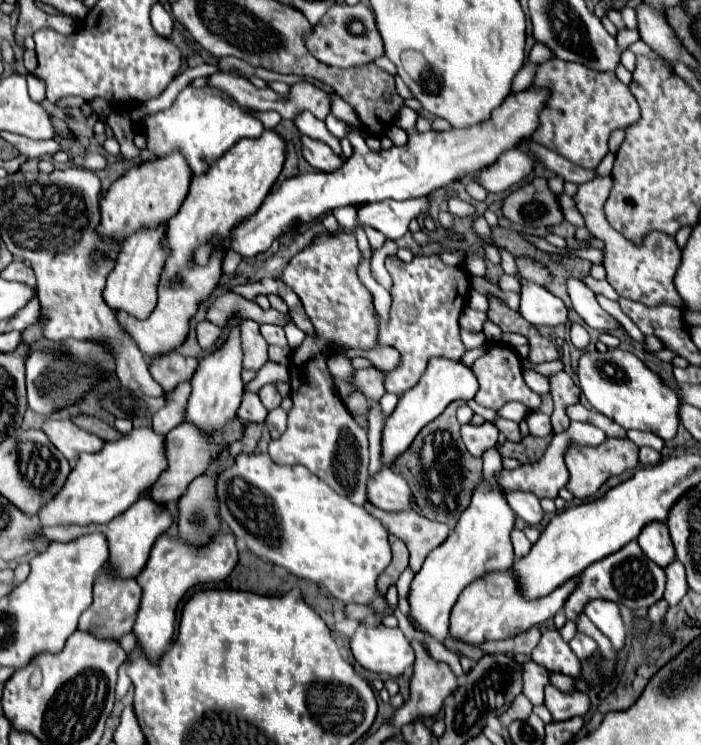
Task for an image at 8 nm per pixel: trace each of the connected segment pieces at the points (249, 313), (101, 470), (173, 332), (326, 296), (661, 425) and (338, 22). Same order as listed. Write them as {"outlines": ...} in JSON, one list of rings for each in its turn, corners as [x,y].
{"outlines":[[[[226,292],[214,300],[214,304],[208,308],[206,318],[216,326],[226,326],[230,320],[254,320],[256,324],[280,324],[284,326],[290,316],[284,316],[276,312],[274,308],[262,310],[254,300],[248,300],[240,294]]],[[[134,428],[126,438],[106,442],[102,452],[80,456],[64,488],[38,510],[42,526],[88,526],[106,524],[116,518],[120,512],[128,510],[166,468],[162,446],[164,436],[158,436],[152,428]]],[[[264,132],[260,136],[260,140],[240,140],[240,144],[236,144],[236,148],[228,150],[216,164],[212,164],[212,168],[202,174],[202,176],[194,176],[192,184],[190,184],[190,192],[186,196],[186,200],[182,202],[178,214],[174,218],[168,220],[166,224],[166,236],[164,236],[164,248],[168,250],[168,258],[166,264],[162,268],[160,274],[160,282],[158,282],[158,302],[150,314],[150,318],[146,320],[138,320],[134,316],[128,316],[128,312],[124,310],[116,310],[116,320],[120,322],[120,326],[124,328],[124,332],[136,342],[136,346],[140,348],[140,352],[144,354],[144,358],[150,362],[158,356],[164,356],[168,352],[174,352],[176,348],[180,348],[190,332],[190,320],[194,318],[194,314],[198,312],[200,304],[216,290],[220,278],[222,278],[222,260],[226,256],[226,248],[214,248],[208,264],[200,266],[194,264],[194,252],[212,242],[214,236],[220,236],[220,240],[230,240],[232,230],[242,224],[246,218],[250,218],[266,200],[266,196],[270,194],[272,184],[276,182],[280,170],[284,164],[284,140],[276,134],[276,132]]],[[[344,206],[336,208],[332,214],[342,230],[316,236],[280,274],[280,280],[300,298],[310,322],[314,324],[314,334],[308,334],[290,354],[292,410],[288,412],[288,428],[278,440],[270,442],[268,452],[276,464],[302,464],[340,496],[354,504],[364,504],[368,482],[368,436],[338,396],[334,378],[328,370],[328,358],[338,348],[376,348],[378,320],[374,298],[358,276],[362,252],[354,236],[358,228],[356,208]]],[[[620,348],[608,350],[606,354],[584,352],[578,364],[578,380],[590,406],[622,428],[652,432],[662,440],[672,440],[676,436],[680,406],[676,392],[632,352]]],[[[358,2],[356,6],[338,6],[336,4],[336,8],[330,8],[328,16],[324,16],[324,20],[320,20],[314,26],[312,36],[306,36],[306,44],[308,44],[308,50],[312,52],[312,56],[316,56],[320,62],[324,62],[328,66],[336,66],[336,68],[366,66],[366,64],[372,64],[376,58],[384,56],[384,46],[382,46],[382,38],[376,30],[374,14],[362,2]]]]}

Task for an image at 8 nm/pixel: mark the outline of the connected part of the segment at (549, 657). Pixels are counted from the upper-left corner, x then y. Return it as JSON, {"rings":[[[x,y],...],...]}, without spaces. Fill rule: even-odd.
{"rings":[[[546,630],[540,644],[532,650],[532,660],[552,672],[562,672],[568,676],[580,676],[582,664],[570,650],[568,642],[562,640],[558,630]]]}

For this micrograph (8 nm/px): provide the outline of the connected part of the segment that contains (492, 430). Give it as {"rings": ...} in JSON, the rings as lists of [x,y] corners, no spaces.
{"rings":[[[484,422],[480,426],[464,424],[462,426],[462,438],[472,456],[482,456],[488,448],[492,448],[498,440],[498,430],[494,422]]]}

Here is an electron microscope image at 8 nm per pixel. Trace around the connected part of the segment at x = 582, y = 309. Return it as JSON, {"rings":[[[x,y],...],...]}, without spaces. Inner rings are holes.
{"rings":[[[568,276],[566,278],[566,288],[568,288],[568,296],[572,300],[574,310],[580,314],[580,318],[590,326],[590,328],[598,328],[598,330],[614,330],[618,328],[618,322],[600,308],[600,304],[594,298],[594,292],[578,278]]]}

